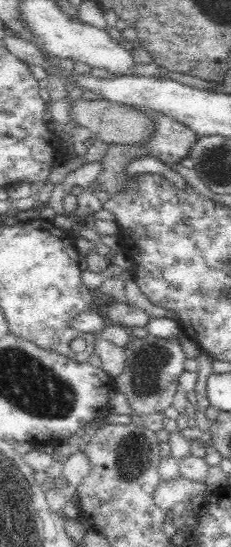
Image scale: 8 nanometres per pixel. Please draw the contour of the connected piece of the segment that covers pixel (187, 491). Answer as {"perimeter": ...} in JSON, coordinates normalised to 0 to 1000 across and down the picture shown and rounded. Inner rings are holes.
{"perimeter":[[[771,868],[727,878],[697,876],[662,903],[662,912],[693,931],[723,936],[805,910],[827,912],[857,903],[874,905],[883,894],[887,881],[831,881],[788,868]]]}

